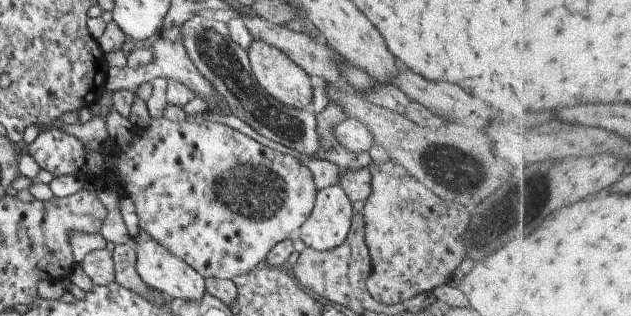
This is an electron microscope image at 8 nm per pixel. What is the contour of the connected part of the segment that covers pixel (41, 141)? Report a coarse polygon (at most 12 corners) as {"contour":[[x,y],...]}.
{"contour":[[151,118],[126,150],[59,128],[40,169],[115,185],[138,229],[232,279],[309,217],[298,159]]}

